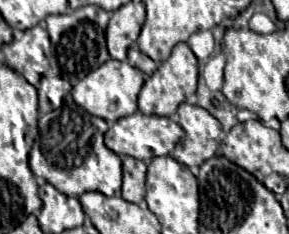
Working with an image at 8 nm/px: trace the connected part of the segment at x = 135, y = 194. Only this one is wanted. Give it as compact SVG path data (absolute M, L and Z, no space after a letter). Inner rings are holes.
M121 156L123 162L123 198L127 202L139 204L145 196L145 170L147 166L141 160L131 156Z

